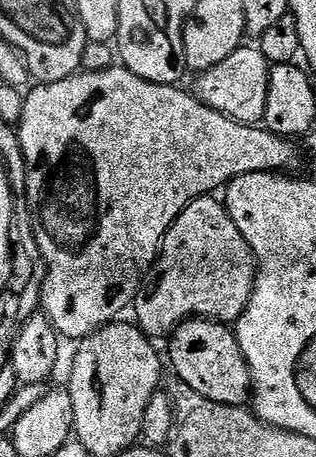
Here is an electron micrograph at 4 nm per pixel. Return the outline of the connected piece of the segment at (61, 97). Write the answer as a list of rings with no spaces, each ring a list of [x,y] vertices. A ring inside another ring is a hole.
[[[113,66],[104,72],[80,71],[74,76],[65,78],[61,82],[39,84],[26,93],[23,101],[23,113],[17,125],[21,154],[27,171],[25,199],[27,208],[31,211],[31,232],[35,235],[35,244],[39,247],[38,255],[42,257],[44,273],[43,287],[39,289],[39,302],[42,315],[49,318],[60,337],[67,336],[72,342],[78,342],[87,336],[92,336],[98,328],[104,328],[109,323],[118,321],[123,311],[130,309],[135,302],[135,295],[143,277],[147,275],[152,264],[159,256],[159,249],[163,246],[163,239],[173,226],[173,222],[197,198],[210,196],[226,189],[232,180],[241,174],[257,174],[258,172],[277,172],[291,170],[299,160],[299,152],[295,149],[294,139],[278,136],[266,126],[242,124],[199,101],[198,96],[190,91],[182,92],[182,87],[174,84],[154,84],[145,82],[145,78],[137,78],[129,69]]]

